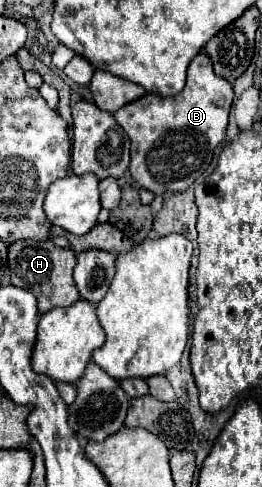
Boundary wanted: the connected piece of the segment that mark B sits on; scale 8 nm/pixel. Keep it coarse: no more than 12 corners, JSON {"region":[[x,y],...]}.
{"region":[[199,52],[177,96],[113,116],[129,172],[187,190],[225,140],[233,86]]}

